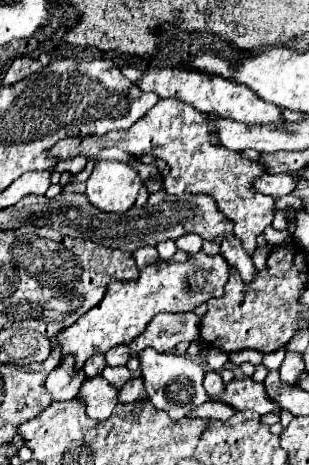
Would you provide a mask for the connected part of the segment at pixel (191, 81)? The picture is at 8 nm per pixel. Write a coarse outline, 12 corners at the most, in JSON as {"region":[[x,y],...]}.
{"region":[[181,68],[135,82],[161,98],[245,124],[283,124],[251,88]]}

